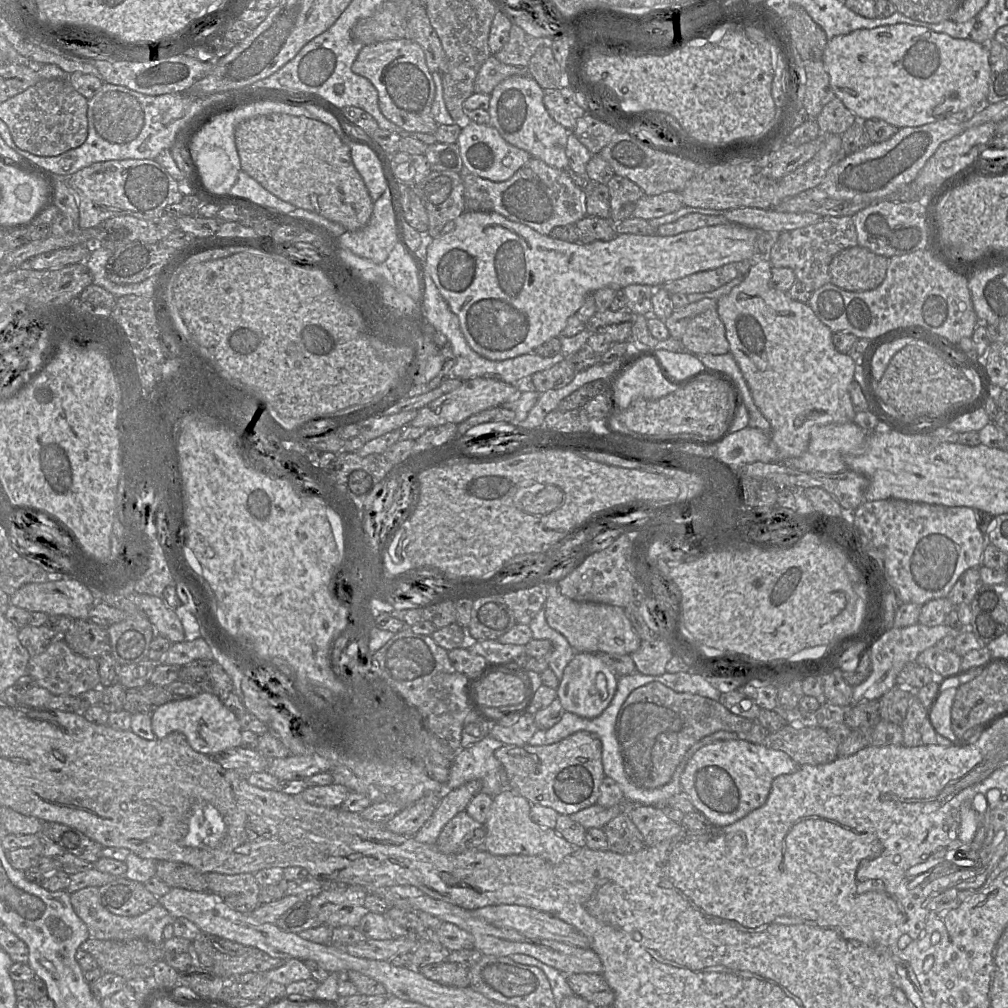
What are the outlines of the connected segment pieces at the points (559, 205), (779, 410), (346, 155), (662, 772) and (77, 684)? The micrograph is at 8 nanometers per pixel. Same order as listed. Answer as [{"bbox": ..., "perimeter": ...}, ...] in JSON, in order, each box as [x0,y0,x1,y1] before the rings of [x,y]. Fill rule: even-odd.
[{"bbox":[463,158,586,235],"perimeter":[[[530,158],[510,179],[493,182],[463,169],[465,211],[496,212],[543,235],[558,226],[575,224],[586,214],[584,191],[561,169]]]},{"bbox":[717,258,856,461],"perimeter":[[[756,258],[744,281],[734,287],[731,292],[717,300],[717,311],[726,328],[726,337],[730,343],[730,352],[736,359],[750,387],[756,405],[771,424],[771,437],[780,452],[780,461],[801,456],[808,449],[810,434],[814,426],[827,424],[846,424],[854,422],[855,408],[850,397],[850,384],[854,381],[856,358],[851,354],[839,352],[833,343],[833,332],[814,313],[809,303],[793,299],[789,292],[783,292],[773,287],[772,265],[767,258]]]},{"bbox":[234,114,374,231],"perimeter":[[[264,114],[239,123],[234,138],[241,170],[273,195],[336,222],[347,231],[369,223],[374,203],[354,166],[349,142],[343,142],[329,125],[304,116]]]},{"bbox":[616,682,753,789],"perimeter":[[[650,682],[633,690],[621,706],[616,719],[616,738],[627,778],[638,788],[656,789],[671,780],[684,755],[695,743],[717,731],[745,734],[753,723],[752,720],[733,714],[711,698],[676,692],[660,682]]]},{"bbox":[27,640,101,697],"perimeter":[[[64,640],[50,644],[41,654],[30,657],[27,674],[37,686],[47,689],[54,696],[77,697],[101,687],[97,658],[84,657],[74,652]]]}]

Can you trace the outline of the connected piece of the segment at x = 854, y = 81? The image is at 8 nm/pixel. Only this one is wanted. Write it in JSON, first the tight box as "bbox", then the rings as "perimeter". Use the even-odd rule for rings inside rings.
{"bbox":[822,23,990,128],"perimeter":[[[897,23],[893,25],[879,26],[873,29],[859,29],[846,35],[839,35],[827,40],[822,62],[829,75],[831,89],[859,120],[881,119],[897,128],[918,127],[930,124],[938,120],[944,120],[953,113],[964,110],[973,104],[981,104],[988,95],[990,79],[990,52],[987,44],[979,44],[968,39],[956,39],[947,34],[932,31],[922,26]]]}

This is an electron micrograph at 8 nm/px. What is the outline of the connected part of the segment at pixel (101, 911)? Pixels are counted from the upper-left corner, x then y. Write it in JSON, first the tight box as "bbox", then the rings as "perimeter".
{"bbox":[70,886,173,945],"perimeter":[[[88,886],[70,895],[70,901],[76,914],[87,926],[89,937],[100,940],[125,941],[136,938],[147,939],[162,945],[163,929],[173,922],[172,915],[160,904],[137,916],[120,916],[108,911],[101,903],[99,887]]]}

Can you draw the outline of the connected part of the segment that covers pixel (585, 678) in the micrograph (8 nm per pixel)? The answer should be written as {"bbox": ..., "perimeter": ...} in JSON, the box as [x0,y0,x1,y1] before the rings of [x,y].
{"bbox":[557,653,619,718],"perimeter":[[[576,653],[564,670],[562,680],[557,688],[558,699],[565,711],[582,718],[595,718],[611,703],[617,690],[618,678],[619,676],[596,654]]]}

